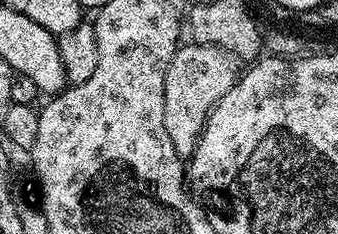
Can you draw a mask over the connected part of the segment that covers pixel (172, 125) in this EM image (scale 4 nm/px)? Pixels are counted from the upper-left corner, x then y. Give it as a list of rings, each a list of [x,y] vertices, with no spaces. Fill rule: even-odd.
[[[192,47],[193,49],[178,48],[176,60],[189,61],[189,65],[174,64],[165,73],[165,102],[163,103],[163,123],[167,127],[167,135],[171,135],[171,147],[182,155],[192,155],[197,146],[197,140],[205,130],[205,120],[214,105],[231,91],[237,80],[238,70],[233,70],[234,58],[224,49],[216,47]],[[201,61],[209,61],[209,70],[204,73],[197,69]],[[205,77],[205,81],[203,80]]]

